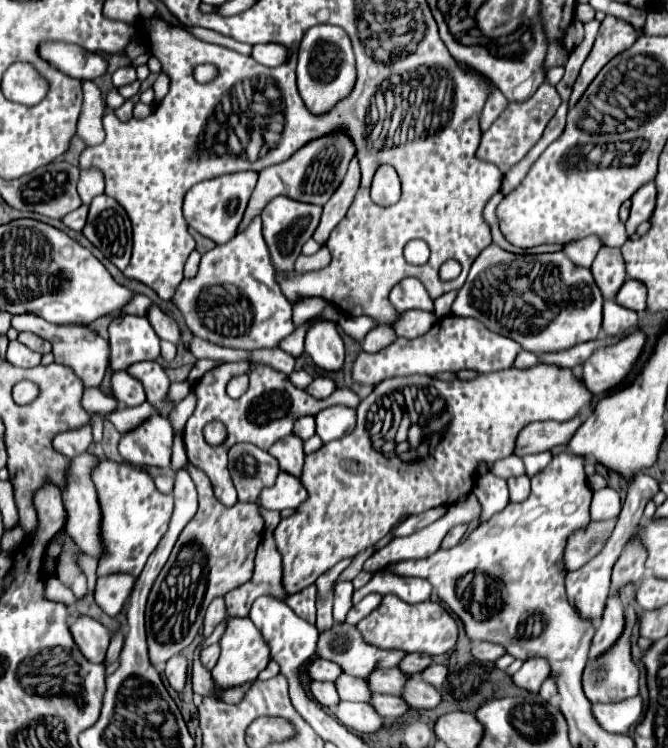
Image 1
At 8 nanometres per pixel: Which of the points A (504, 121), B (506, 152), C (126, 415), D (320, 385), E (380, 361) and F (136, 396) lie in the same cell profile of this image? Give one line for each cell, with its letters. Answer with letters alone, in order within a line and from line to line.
A B
C
D
E
F

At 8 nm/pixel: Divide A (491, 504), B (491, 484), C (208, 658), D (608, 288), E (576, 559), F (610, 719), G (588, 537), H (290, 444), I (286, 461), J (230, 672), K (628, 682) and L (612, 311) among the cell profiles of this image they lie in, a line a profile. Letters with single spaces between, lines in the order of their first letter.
A B
C
D
E G
F
H I
J
K
L

